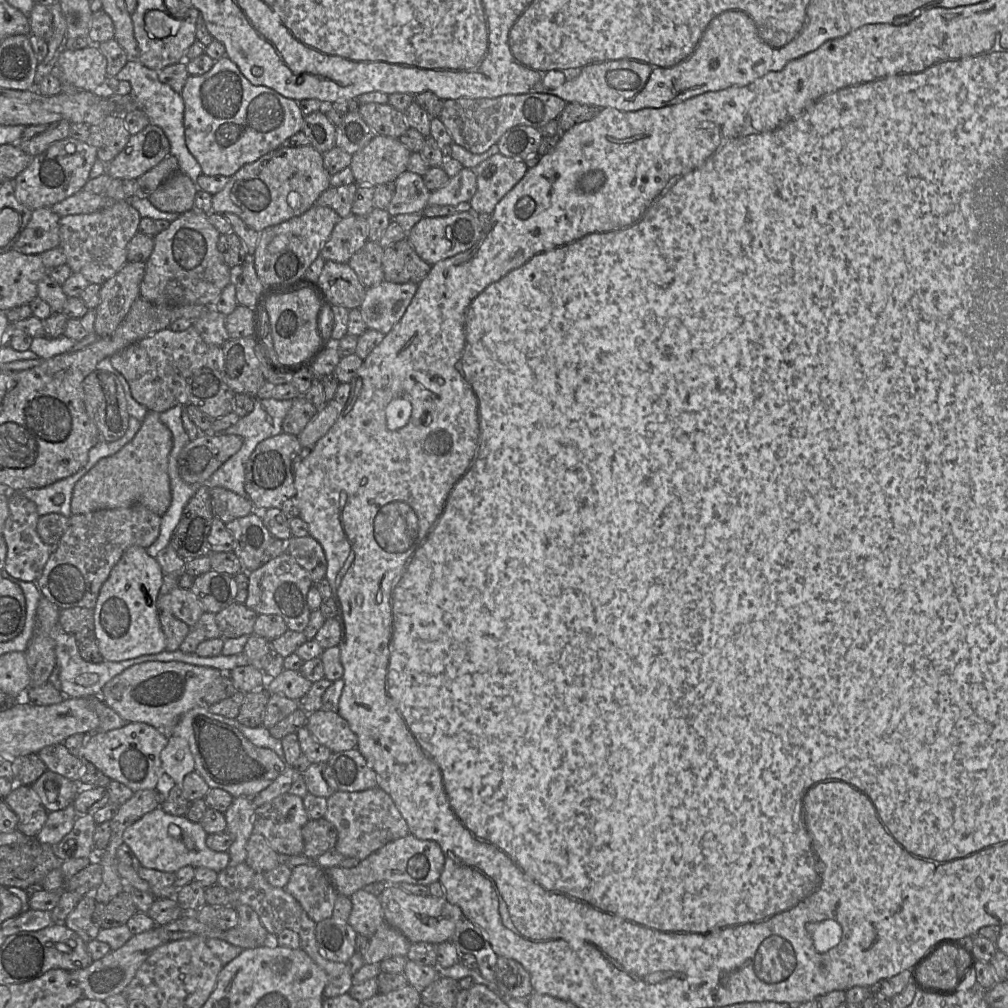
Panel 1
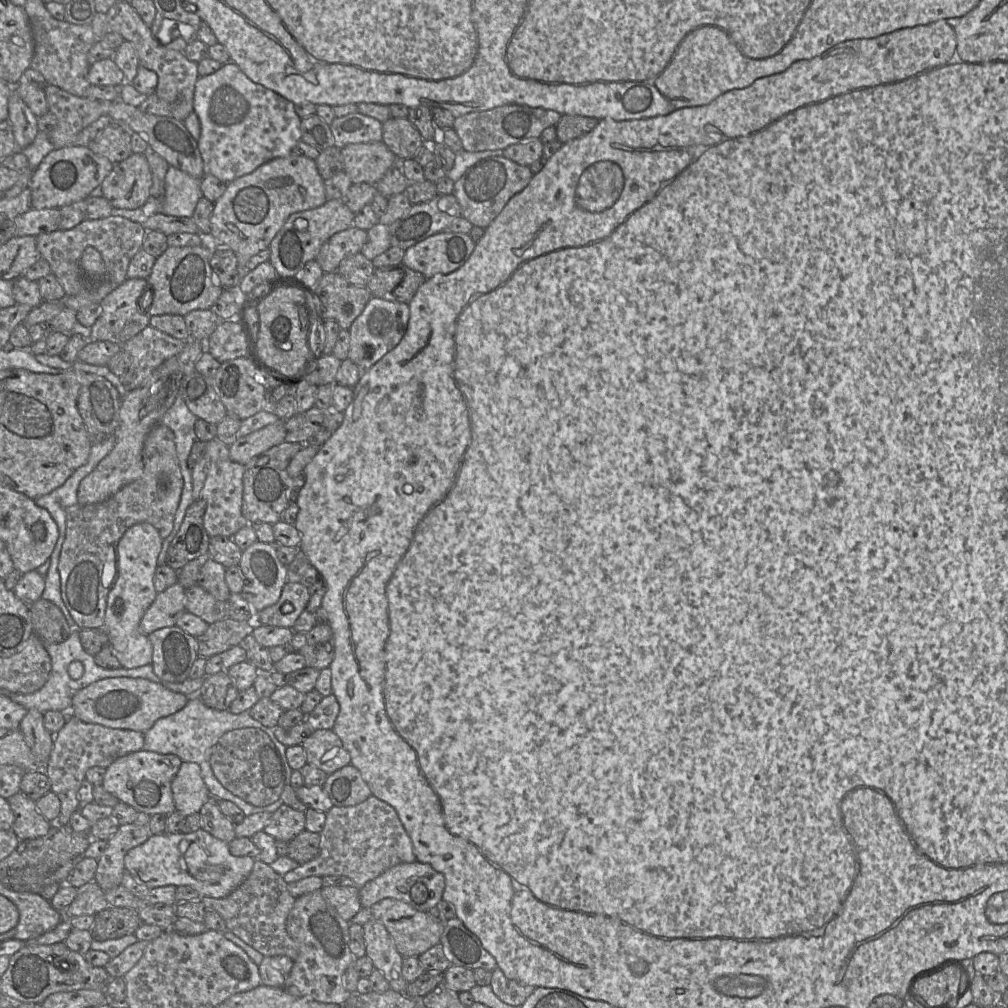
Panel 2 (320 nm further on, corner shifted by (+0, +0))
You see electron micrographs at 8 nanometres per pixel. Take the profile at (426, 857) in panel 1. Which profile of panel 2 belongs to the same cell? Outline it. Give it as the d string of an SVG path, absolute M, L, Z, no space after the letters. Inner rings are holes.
M414 861L400 863L389 868L362 886L359 889L359 896L363 908L369 908L386 898L393 898L403 901L419 911L428 912L443 899L444 890L445 877L442 873L436 871L428 863Z

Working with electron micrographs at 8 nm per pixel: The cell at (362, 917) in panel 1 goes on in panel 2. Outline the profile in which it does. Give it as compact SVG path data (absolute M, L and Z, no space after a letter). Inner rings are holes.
M374 918L362 926L366 955L374 968L384 974L392 990L405 994L408 982L402 975L404 957L397 951L393 938L385 926Z

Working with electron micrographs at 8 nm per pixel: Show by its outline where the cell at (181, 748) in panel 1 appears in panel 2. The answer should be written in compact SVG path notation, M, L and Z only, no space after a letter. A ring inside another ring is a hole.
M182 762L171 787L175 808L185 816L199 813L211 797L197 763Z

